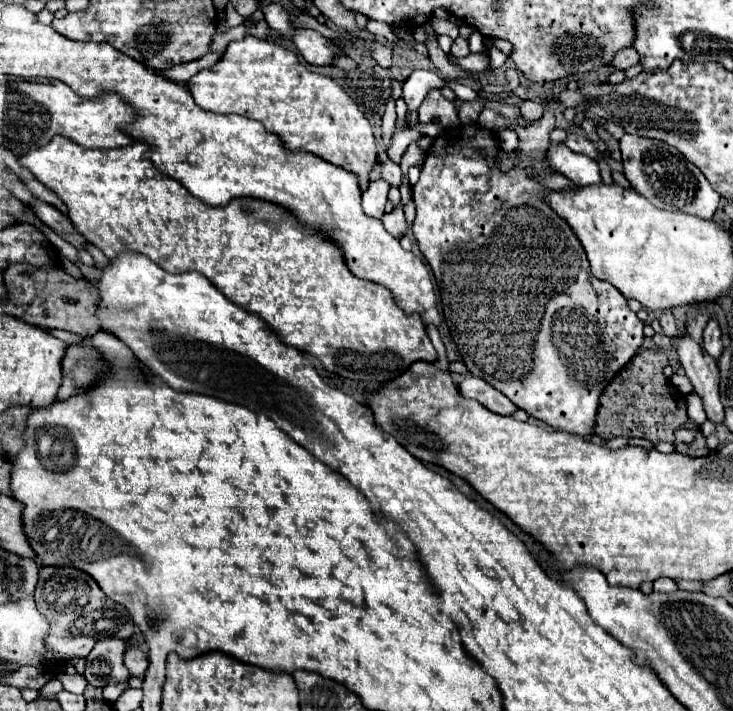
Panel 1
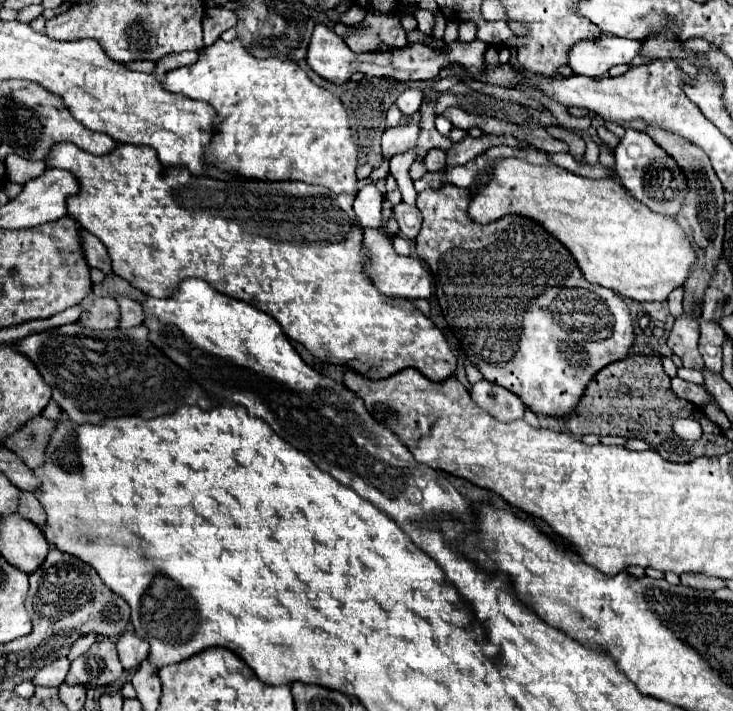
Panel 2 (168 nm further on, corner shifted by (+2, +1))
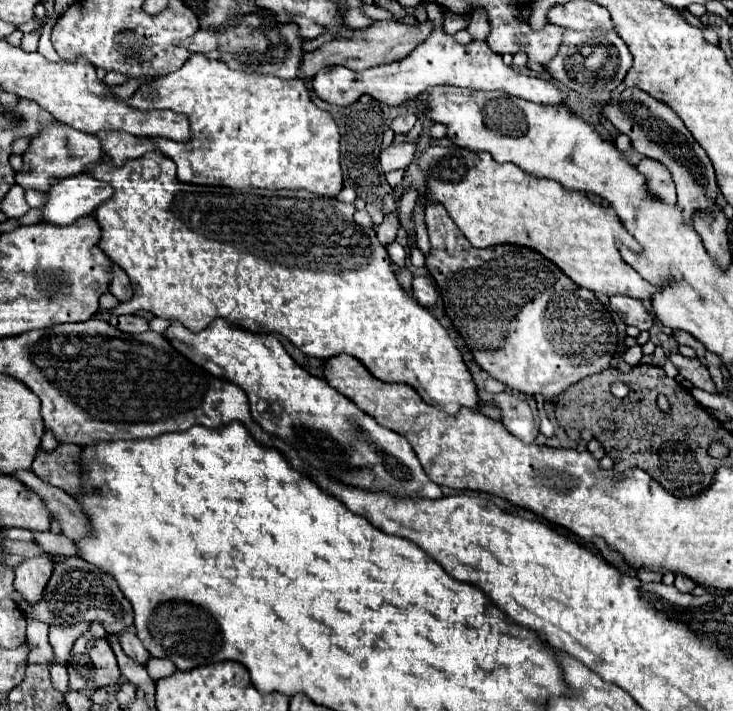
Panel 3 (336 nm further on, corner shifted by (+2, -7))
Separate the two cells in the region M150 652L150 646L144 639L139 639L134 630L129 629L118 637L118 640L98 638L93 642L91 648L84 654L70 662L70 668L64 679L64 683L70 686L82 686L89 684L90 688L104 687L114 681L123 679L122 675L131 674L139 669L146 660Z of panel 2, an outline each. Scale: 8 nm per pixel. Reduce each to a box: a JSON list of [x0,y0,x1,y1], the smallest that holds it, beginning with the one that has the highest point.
[[116,629,150,674],[64,638,126,688]]

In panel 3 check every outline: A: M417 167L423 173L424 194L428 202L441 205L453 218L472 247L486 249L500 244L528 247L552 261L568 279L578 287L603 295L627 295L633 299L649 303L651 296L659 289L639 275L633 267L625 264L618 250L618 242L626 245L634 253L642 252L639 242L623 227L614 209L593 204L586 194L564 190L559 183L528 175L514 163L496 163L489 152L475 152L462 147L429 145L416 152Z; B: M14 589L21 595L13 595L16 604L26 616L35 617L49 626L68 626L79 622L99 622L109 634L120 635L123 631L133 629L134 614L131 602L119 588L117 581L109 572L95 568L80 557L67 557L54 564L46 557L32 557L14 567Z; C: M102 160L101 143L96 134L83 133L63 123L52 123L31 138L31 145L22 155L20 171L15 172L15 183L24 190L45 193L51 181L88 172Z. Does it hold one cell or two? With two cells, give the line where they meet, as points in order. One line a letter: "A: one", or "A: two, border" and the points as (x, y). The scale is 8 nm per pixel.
A: one
B: two, border (54, 564), (50, 579), (40, 599), (31, 603), (21, 594)
C: one

